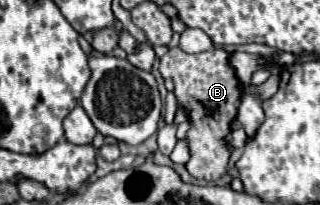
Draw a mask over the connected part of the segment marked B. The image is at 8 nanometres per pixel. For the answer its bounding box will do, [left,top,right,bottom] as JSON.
[159,48,241,182]

